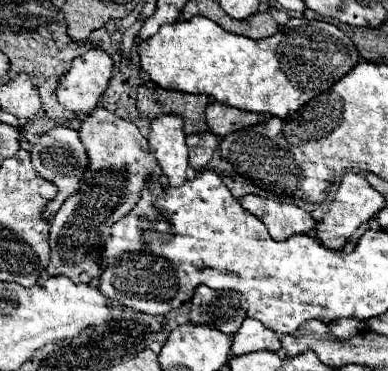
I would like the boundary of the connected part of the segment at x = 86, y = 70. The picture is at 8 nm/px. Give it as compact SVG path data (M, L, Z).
M103 49L75 57L57 87L57 99L73 113L91 113L113 75L113 59Z

